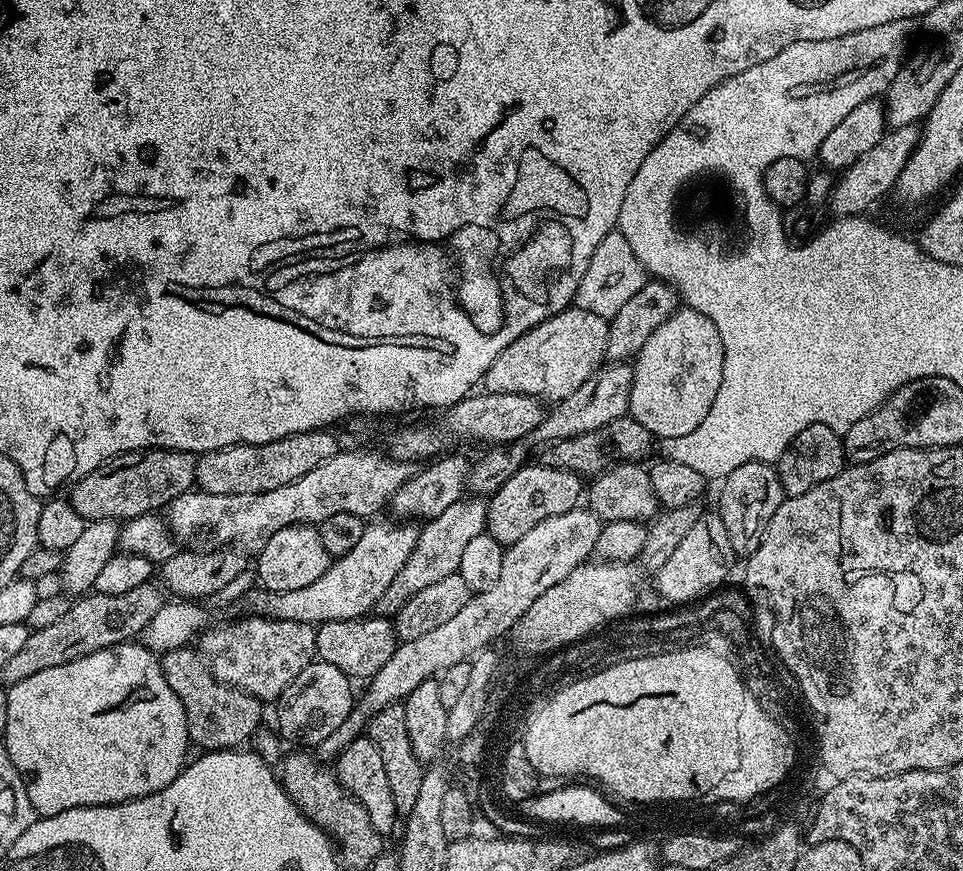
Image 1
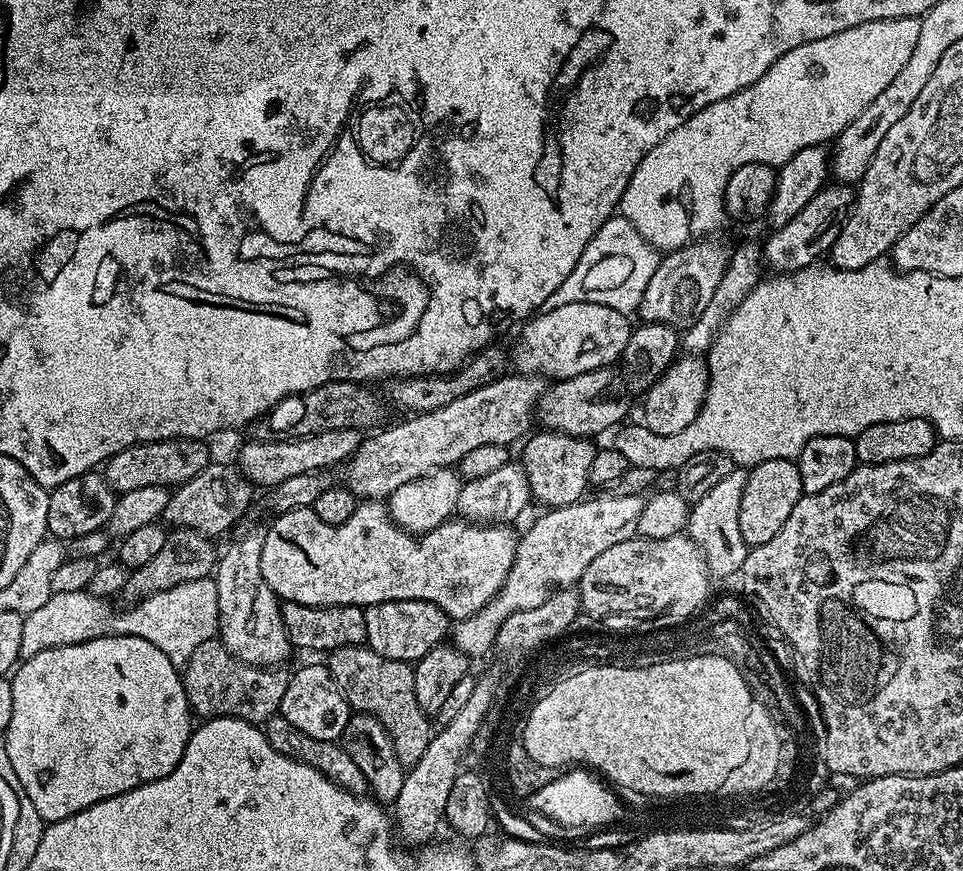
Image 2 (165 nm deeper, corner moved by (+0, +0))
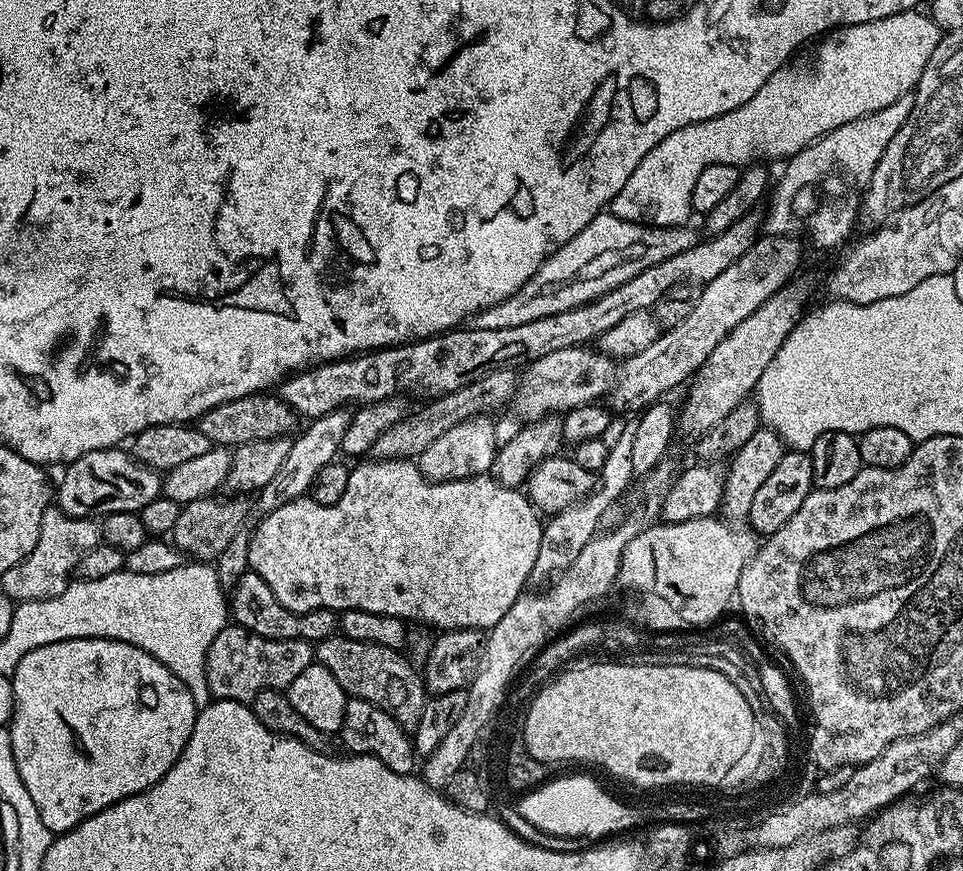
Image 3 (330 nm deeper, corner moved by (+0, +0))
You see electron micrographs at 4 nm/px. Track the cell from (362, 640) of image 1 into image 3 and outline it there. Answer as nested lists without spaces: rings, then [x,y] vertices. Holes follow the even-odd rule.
[[[246,570],[236,577],[235,584],[230,588],[230,616],[240,627],[254,634],[262,634],[262,638],[275,640],[307,640],[319,642],[328,636],[337,635],[338,616],[331,608],[315,608],[309,612],[291,612],[274,598],[274,590],[262,582],[256,572]]]

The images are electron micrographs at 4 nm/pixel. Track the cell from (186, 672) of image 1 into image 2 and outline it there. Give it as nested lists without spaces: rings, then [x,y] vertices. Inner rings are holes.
[[[218,638],[207,640],[190,654],[190,662],[182,669],[188,707],[200,718],[236,716],[251,724],[263,725],[280,711],[282,694],[286,694],[290,679],[289,669],[286,669],[284,666],[256,668],[252,664],[243,664],[232,657]]]

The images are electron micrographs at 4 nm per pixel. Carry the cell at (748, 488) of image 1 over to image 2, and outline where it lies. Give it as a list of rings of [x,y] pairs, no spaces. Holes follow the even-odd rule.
[[[771,460],[751,465],[742,490],[742,510],[738,510],[738,527],[745,542],[749,546],[770,542],[770,538],[782,530],[786,518],[790,518],[790,510],[798,506],[803,495],[802,478],[795,460]]]

